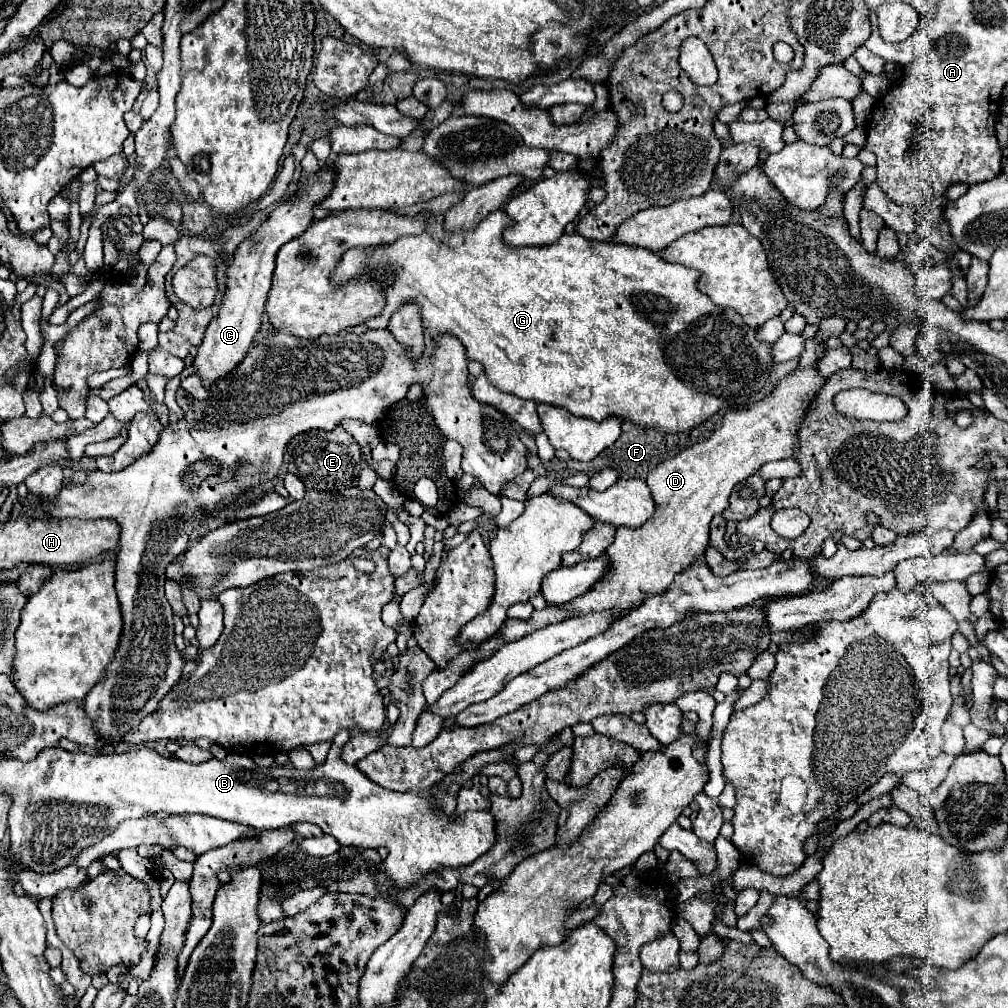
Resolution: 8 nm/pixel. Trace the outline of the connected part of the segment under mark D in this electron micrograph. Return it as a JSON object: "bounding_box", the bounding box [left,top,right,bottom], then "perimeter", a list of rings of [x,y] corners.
{"bounding_box":[563,366,825,616],"perimeter":[[[811,366],[807,370],[795,370],[793,374],[783,378],[779,382],[779,386],[761,402],[755,402],[753,406],[749,406],[745,410],[727,412],[723,416],[721,426],[711,434],[709,440],[683,450],[675,458],[665,460],[653,472],[649,472],[647,486],[657,504],[655,516],[639,528],[629,528],[629,526],[617,528],[611,546],[603,552],[603,556],[609,562],[607,574],[597,584],[593,584],[593,588],[589,588],[583,596],[569,600],[563,606],[563,610],[567,610],[569,616],[585,616],[585,614],[603,612],[609,608],[615,608],[617,614],[623,614],[625,610],[633,610],[633,608],[641,606],[647,598],[667,592],[673,578],[677,574],[681,574],[683,570],[687,570],[687,566],[691,566],[695,560],[699,560],[703,556],[703,552],[709,548],[709,534],[711,534],[709,522],[713,520],[715,514],[721,514],[729,506],[729,494],[731,494],[733,486],[737,482],[749,478],[751,474],[755,474],[755,470],[761,464],[793,456],[793,446],[797,444],[799,422],[807,414],[811,400],[821,390],[823,384],[825,384],[825,378],[821,378],[817,374],[815,366]]]}

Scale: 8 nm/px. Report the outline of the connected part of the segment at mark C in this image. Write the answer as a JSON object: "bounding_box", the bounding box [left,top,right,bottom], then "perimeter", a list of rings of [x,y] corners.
{"bounding_box":[191,172,331,388],"perimeter":[[[317,172],[307,180],[307,188],[301,196],[295,196],[289,202],[279,204],[271,212],[267,222],[255,234],[251,234],[247,242],[239,244],[239,250],[235,252],[235,258],[227,270],[227,292],[221,310],[207,326],[203,344],[197,348],[197,356],[191,364],[193,374],[201,378],[205,388],[231,374],[245,358],[263,322],[265,302],[275,270],[275,256],[283,244],[307,230],[307,226],[313,222],[313,206],[315,202],[319,202],[319,198],[323,198],[323,194],[327,194],[327,190],[331,190],[331,174]]]}

